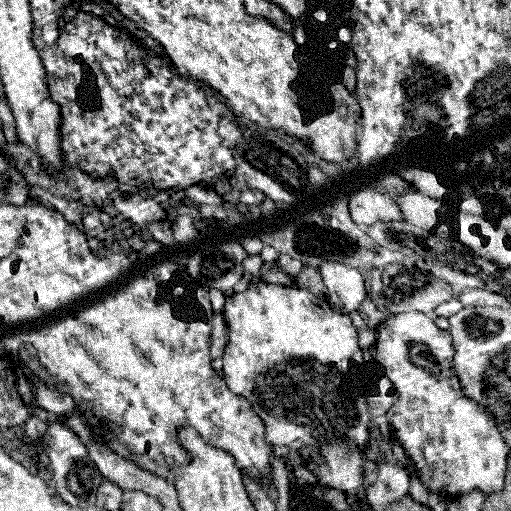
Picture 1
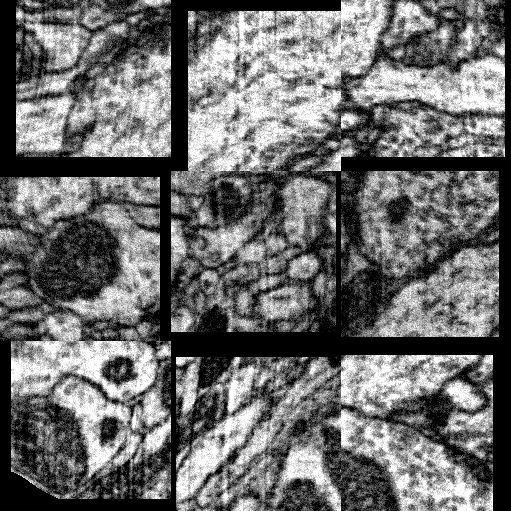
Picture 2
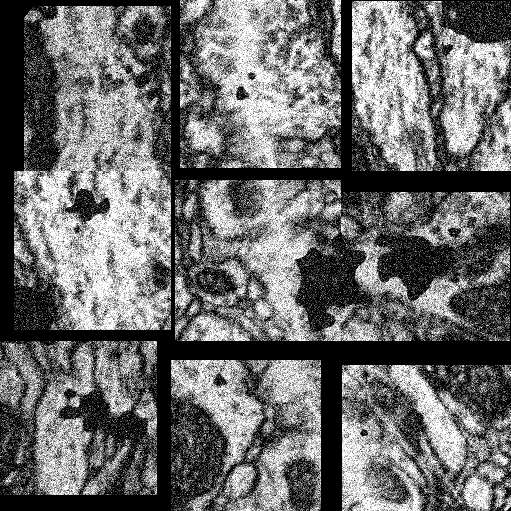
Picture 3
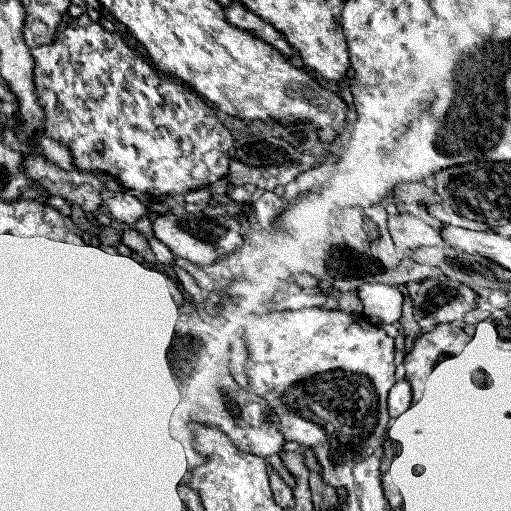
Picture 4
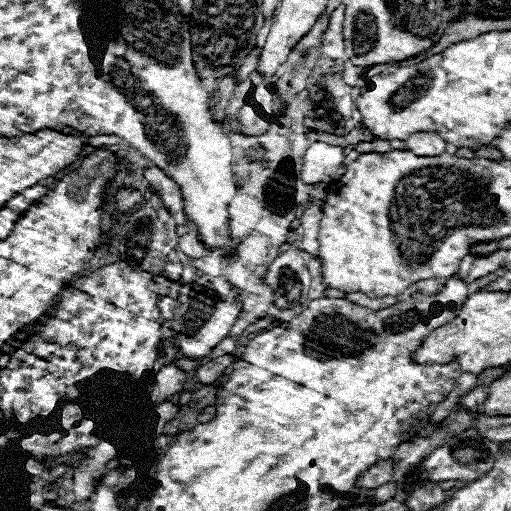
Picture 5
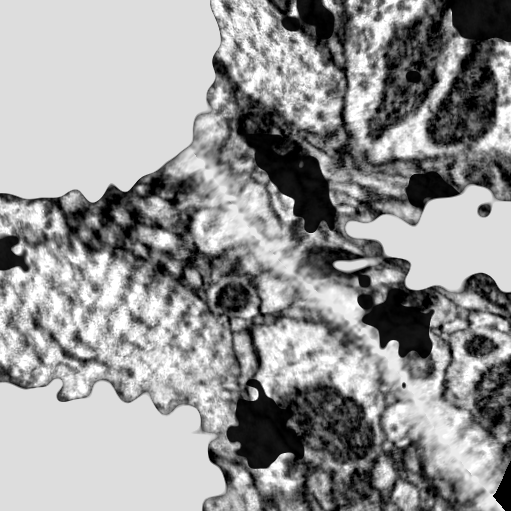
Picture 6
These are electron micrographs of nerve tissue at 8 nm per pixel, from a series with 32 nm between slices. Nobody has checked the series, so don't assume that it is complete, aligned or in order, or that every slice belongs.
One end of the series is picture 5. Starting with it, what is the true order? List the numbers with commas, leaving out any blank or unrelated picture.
5, 4, 3, 1, 6, 2

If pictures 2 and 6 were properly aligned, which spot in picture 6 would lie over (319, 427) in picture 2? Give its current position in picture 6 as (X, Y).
(373, 140)

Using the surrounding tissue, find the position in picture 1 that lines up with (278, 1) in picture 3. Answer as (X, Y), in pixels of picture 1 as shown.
(107, 64)

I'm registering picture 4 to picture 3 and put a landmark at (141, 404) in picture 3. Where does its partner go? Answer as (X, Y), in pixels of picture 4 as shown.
(290, 429)

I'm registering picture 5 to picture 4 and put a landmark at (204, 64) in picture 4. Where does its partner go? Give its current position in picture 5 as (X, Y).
(46, 267)

